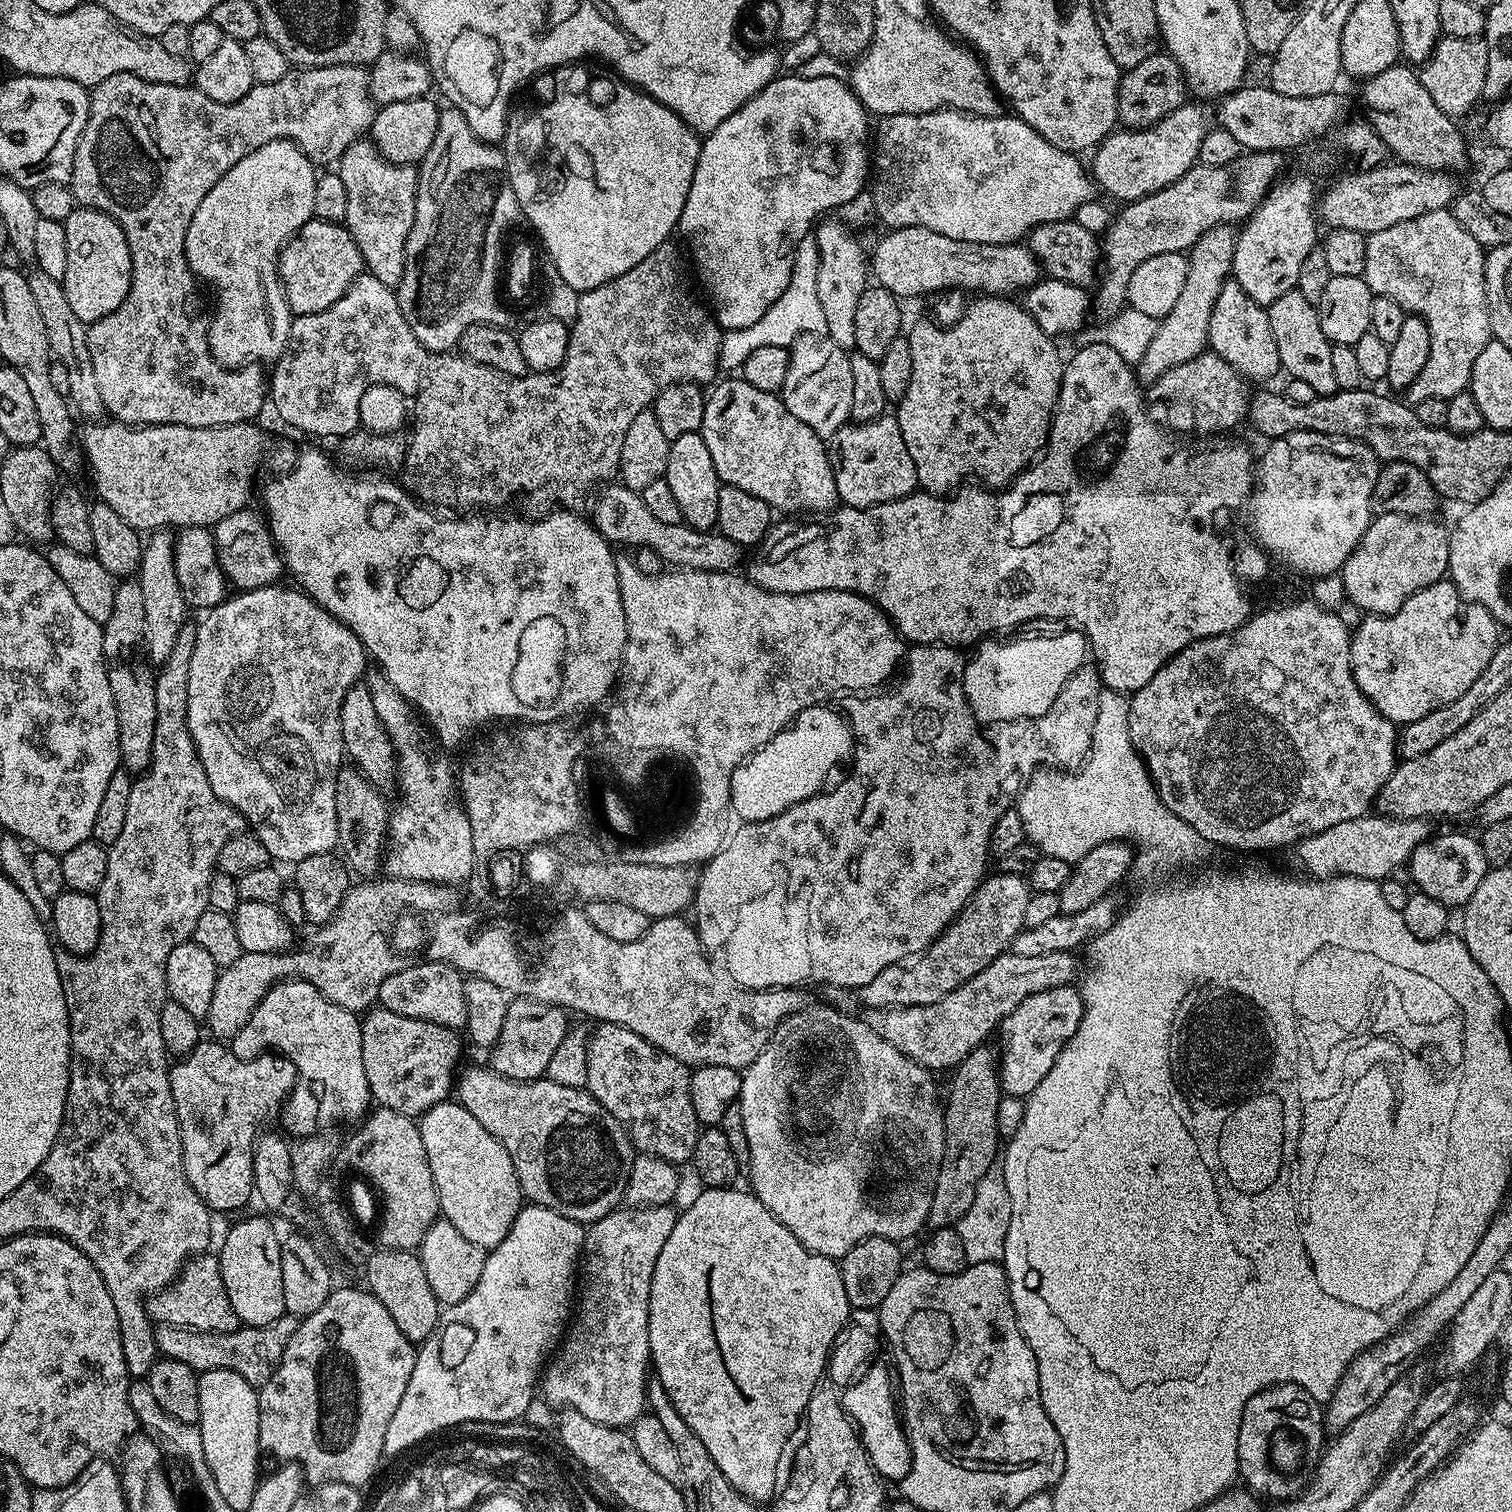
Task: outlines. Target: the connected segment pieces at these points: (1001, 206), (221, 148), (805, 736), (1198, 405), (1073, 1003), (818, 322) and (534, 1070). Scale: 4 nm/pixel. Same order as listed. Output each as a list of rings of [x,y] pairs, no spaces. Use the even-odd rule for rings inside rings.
[[[931,112],[930,114],[894,114],[879,117],[874,128],[874,151],[870,156],[870,195],[875,215],[889,229],[894,228],[925,228],[934,230],[951,240],[962,242],[978,242],[979,244],[1014,244],[1025,239],[1025,236],[1038,225],[1046,222],[1071,219],[1078,206],[1095,199],[1097,188],[1095,181],[1087,169],[1080,164],[1081,160],[1075,153],[1062,151],[1042,138],[1028,123],[1022,122],[1015,114],[998,116],[972,116],[969,112]]]
[[[343,64],[342,66],[322,66],[321,68],[302,68],[299,66],[289,67],[286,74],[282,74],[282,78],[278,78],[278,82],[266,82],[265,84],[253,84],[250,94],[246,94],[246,98],[238,98],[238,102],[214,102],[214,98],[206,98],[206,94],[202,94],[202,90],[198,90],[191,83],[186,84],[163,84],[162,82],[146,82],[142,78],[138,78],[134,74],[126,74],[125,72],[115,72],[110,74],[110,78],[106,78],[102,82],[98,82],[95,88],[91,89],[88,101],[90,102],[90,114],[86,118],[86,126],[82,130],[82,138],[78,138],[78,150],[74,150],[74,170],[72,171],[72,179],[70,187],[76,196],[77,205],[85,208],[93,208],[99,212],[106,213],[110,218],[114,218],[114,222],[118,222],[118,226],[122,226],[122,230],[126,234],[126,242],[130,246],[130,258],[132,259],[132,285],[126,294],[126,298],[122,302],[122,306],[118,306],[118,310],[114,310],[114,314],[106,314],[106,318],[95,320],[93,324],[88,325],[88,345],[90,346],[90,354],[94,362],[94,375],[98,381],[98,391],[102,394],[102,402],[104,403],[105,413],[113,421],[121,424],[130,424],[133,426],[143,426],[146,424],[177,424],[178,426],[194,426],[195,428],[217,428],[218,426],[226,426],[227,424],[246,424],[257,419],[256,415],[263,410],[264,404],[266,408],[266,372],[261,365],[245,364],[243,368],[224,368],[216,361],[214,354],[208,345],[208,321],[209,317],[204,316],[204,304],[200,301],[200,292],[196,276],[190,270],[190,266],[186,262],[186,254],[184,247],[186,246],[186,230],[190,226],[190,218],[194,218],[194,210],[198,210],[198,206],[202,202],[202,198],[206,198],[206,194],[210,194],[210,190],[218,182],[218,178],[222,178],[222,174],[226,174],[226,170],[230,170],[230,166],[234,166],[238,162],[242,162],[242,158],[246,158],[246,154],[250,154],[254,150],[258,150],[258,146],[266,146],[266,142],[274,142],[275,140],[295,140],[304,142],[304,139],[312,132],[312,148],[310,147],[310,155],[312,163],[317,166],[332,166],[339,161],[340,155],[354,143],[361,139],[371,129],[372,119],[375,118],[378,111],[378,105],[371,96],[368,95],[368,77],[369,73],[363,67],[354,64]]]
[[[816,705],[800,712],[787,728],[735,768],[731,775],[730,806],[739,821],[769,820],[812,796],[838,792],[852,780],[856,760],[864,760],[864,752],[854,746],[847,713],[828,707]]]
[[[1205,350],[1189,361],[1182,362],[1150,384],[1156,396],[1168,400],[1164,404],[1164,420],[1173,433],[1224,432],[1248,415],[1249,385],[1240,373],[1235,372],[1218,354]]]
[[[1058,986],[1054,990],[1042,990],[1040,994],[1030,994],[1026,998],[1022,998],[1022,1002],[1018,1002],[1018,1006],[1014,1006],[1014,1010],[1010,1010],[1010,1014],[1006,1014],[1006,1018],[998,1029],[1001,1093],[1005,1096],[1021,1098],[1029,1096],[1038,1086],[1038,1082],[1042,1082],[1042,1078],[1046,1078],[1046,1074],[1050,1074],[1050,1066],[1054,1066],[1054,1062],[1066,1046],[1066,1042],[1070,1038],[1074,1038],[1074,1034],[1082,1022],[1083,1013],[1084,997],[1081,989],[1076,986]]]
[[[809,238],[796,244],[796,252],[792,256],[792,273],[786,290],[782,290],[782,298],[754,322],[754,326],[746,326],[746,330],[725,331],[720,338],[721,369],[739,370],[746,358],[754,354],[754,350],[762,346],[782,346],[788,348],[799,336],[805,334],[826,333],[826,318],[822,315],[822,302],[818,302],[818,262],[820,251],[815,239]]]
[[[523,998],[509,999],[506,1023],[498,1042],[490,1049],[490,1067],[498,1074],[511,1080],[538,1080],[547,1073],[554,1050],[562,1043],[562,1038],[570,1030],[569,1013],[562,1008],[535,1004]]]

